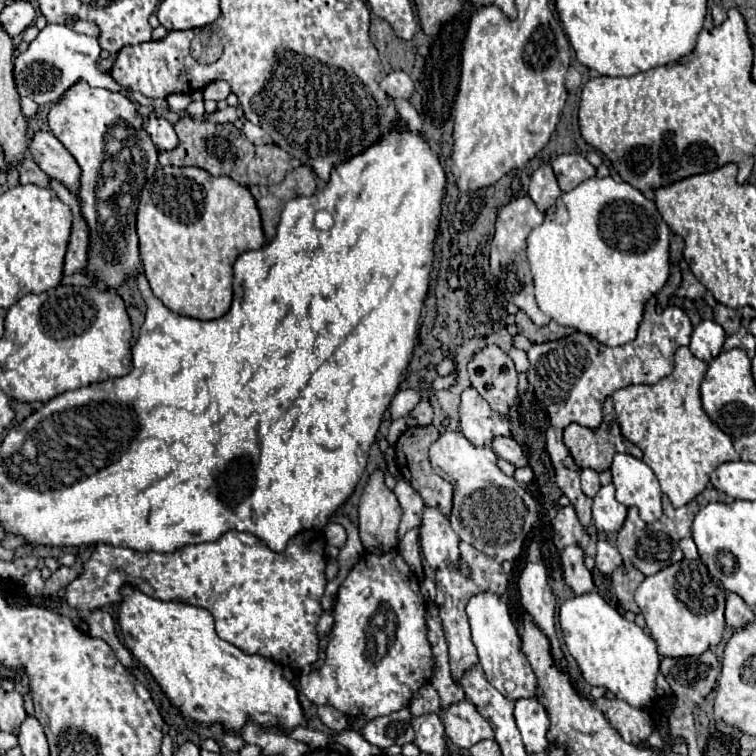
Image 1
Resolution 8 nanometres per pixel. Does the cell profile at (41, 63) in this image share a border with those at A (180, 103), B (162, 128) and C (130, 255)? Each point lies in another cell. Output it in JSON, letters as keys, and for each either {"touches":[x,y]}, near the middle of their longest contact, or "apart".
{"A":{"touches":[172,109]},"B":{"touches":[165,119]},"C":{"touches":[97,87]}}

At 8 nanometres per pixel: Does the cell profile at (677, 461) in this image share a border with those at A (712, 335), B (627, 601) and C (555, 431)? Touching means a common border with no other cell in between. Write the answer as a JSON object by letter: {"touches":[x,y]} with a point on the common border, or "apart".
{"A":{"touches":[696,356]},"B":"apart","C":{"touches":[657,381]}}

